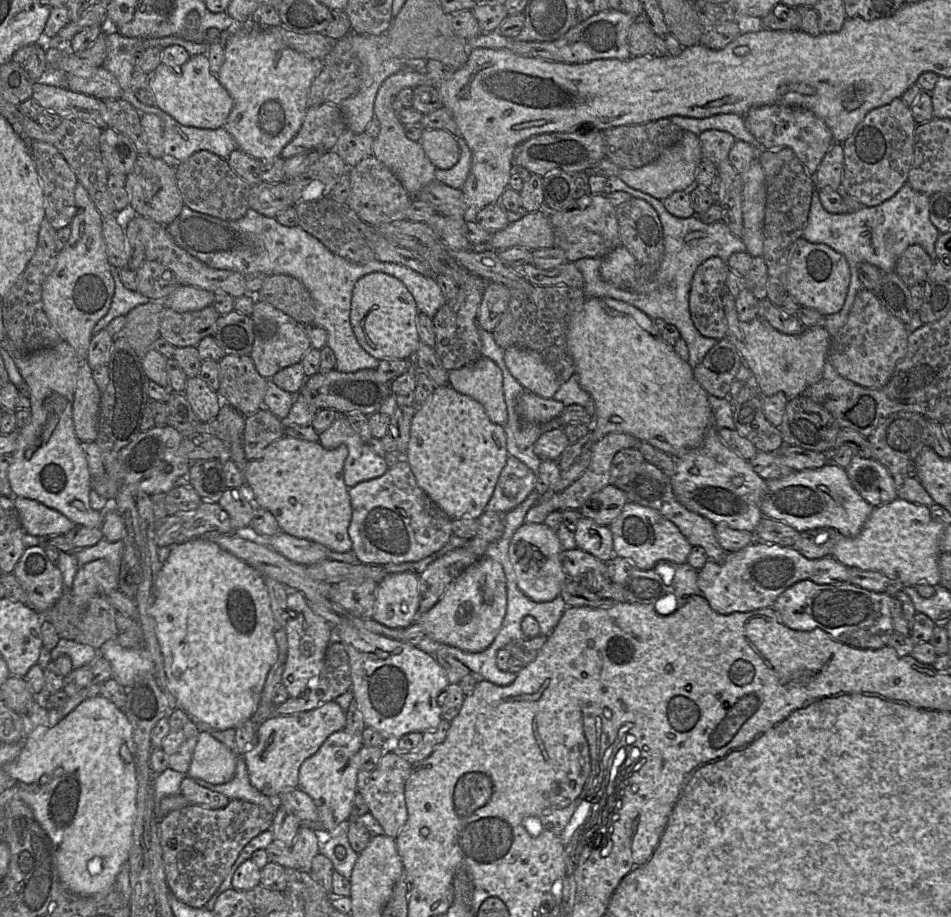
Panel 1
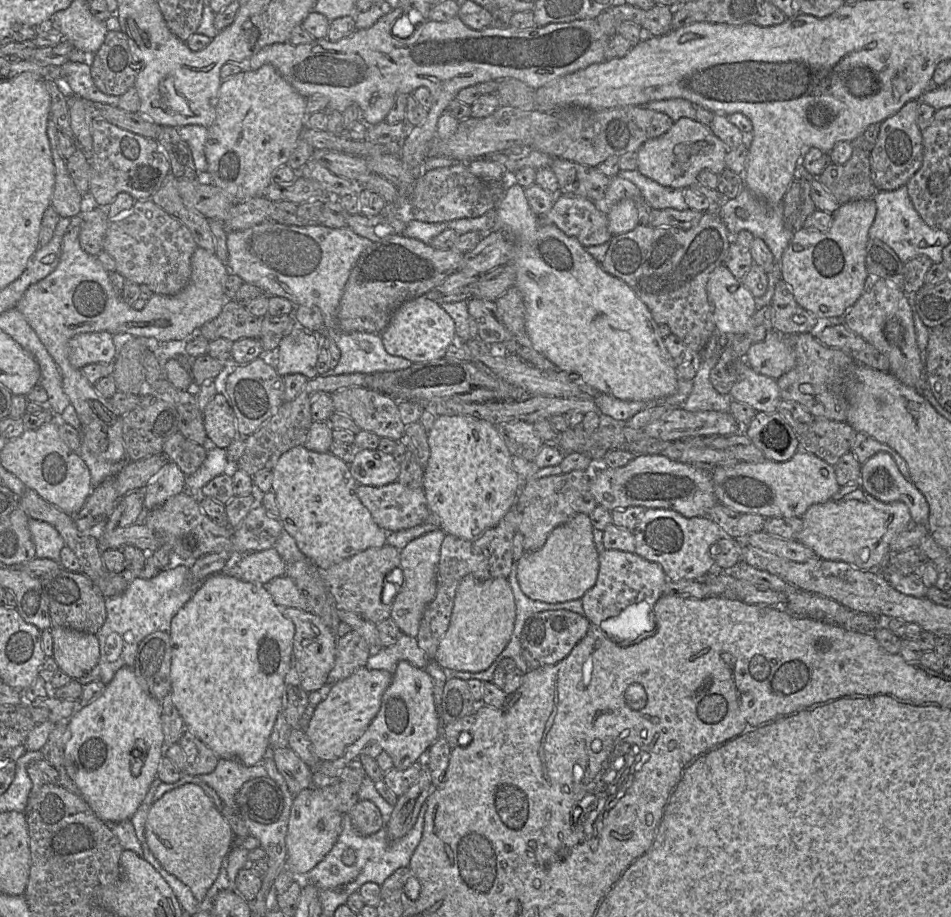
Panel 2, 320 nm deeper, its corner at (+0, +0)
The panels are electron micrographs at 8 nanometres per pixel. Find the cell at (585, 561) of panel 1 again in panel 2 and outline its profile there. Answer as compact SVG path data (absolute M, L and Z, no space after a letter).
M607 550L599 553L599 571L595 585L582 597L584 615L590 624L600 626L602 621L619 616L623 610L632 604L646 601L651 606L651 623L645 626L645 631L655 627L653 608L663 596L663 590L668 578L660 564L649 561L635 552Z

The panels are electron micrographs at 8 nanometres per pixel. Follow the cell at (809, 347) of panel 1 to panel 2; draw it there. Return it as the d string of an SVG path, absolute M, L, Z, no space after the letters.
M721 264L711 273L706 290L716 333L745 335L756 312L756 298L749 289Z

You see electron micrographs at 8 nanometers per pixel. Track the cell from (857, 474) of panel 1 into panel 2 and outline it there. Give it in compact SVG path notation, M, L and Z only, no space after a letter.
M878 452L860 466L859 486L881 502L902 501L916 523L926 524L929 505L910 479L899 471L891 455Z

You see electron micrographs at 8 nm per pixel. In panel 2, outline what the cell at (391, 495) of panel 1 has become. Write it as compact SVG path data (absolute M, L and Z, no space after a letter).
M399 481L384 486L359 485L357 495L387 533L421 525L430 514L424 490L408 488Z

